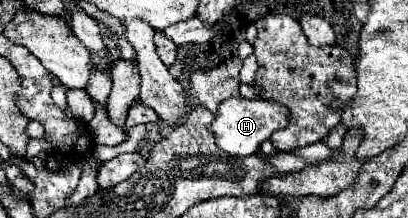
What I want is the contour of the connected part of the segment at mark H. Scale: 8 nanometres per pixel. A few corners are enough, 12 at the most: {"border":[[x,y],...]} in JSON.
{"border":[[227,98],[211,130],[223,152],[257,154],[289,120],[271,100]]}

